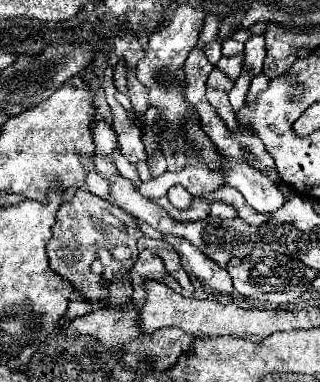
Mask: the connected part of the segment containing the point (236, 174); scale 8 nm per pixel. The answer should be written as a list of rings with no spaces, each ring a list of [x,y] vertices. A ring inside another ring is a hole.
[[[223,158],[223,162],[227,162],[225,170],[219,172],[223,178],[223,186],[237,188],[251,208],[255,208],[261,214],[267,214],[283,206],[285,198],[279,192],[277,184],[265,178],[259,170],[251,168],[249,164],[239,164],[227,158]]]

